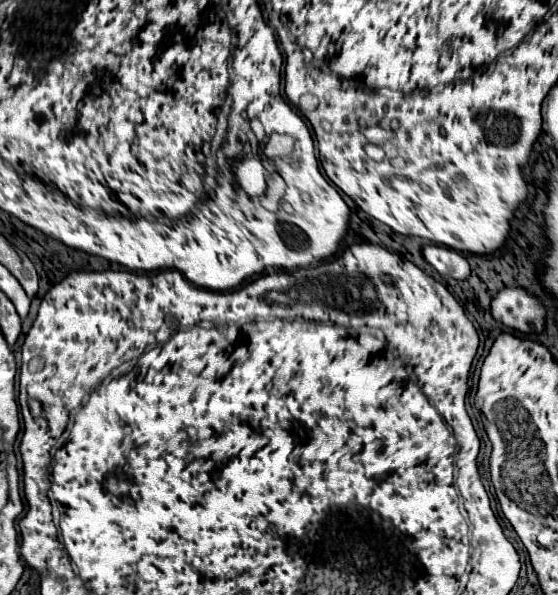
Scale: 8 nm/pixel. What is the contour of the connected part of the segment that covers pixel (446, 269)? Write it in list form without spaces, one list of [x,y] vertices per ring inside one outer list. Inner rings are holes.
[[[427,245],[423,249],[423,257],[441,273],[441,277],[453,277],[457,281],[463,281],[469,277],[469,263],[467,259],[449,249],[449,247],[441,247],[441,245]]]

